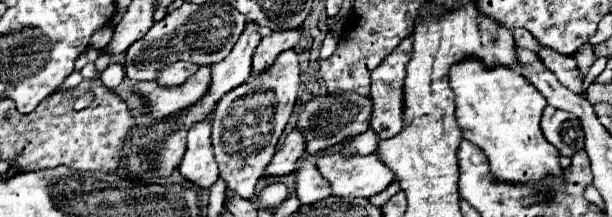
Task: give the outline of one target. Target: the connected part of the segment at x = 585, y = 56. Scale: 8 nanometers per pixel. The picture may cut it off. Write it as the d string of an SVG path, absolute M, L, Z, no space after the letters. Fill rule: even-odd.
M592 44L580 46L580 50L578 50L576 54L572 54L572 58L574 58L574 62L576 62L578 72L580 72L582 76L586 76L588 70L590 70L590 66L592 66L594 60L596 60L596 56L594 56L594 46L592 46Z

